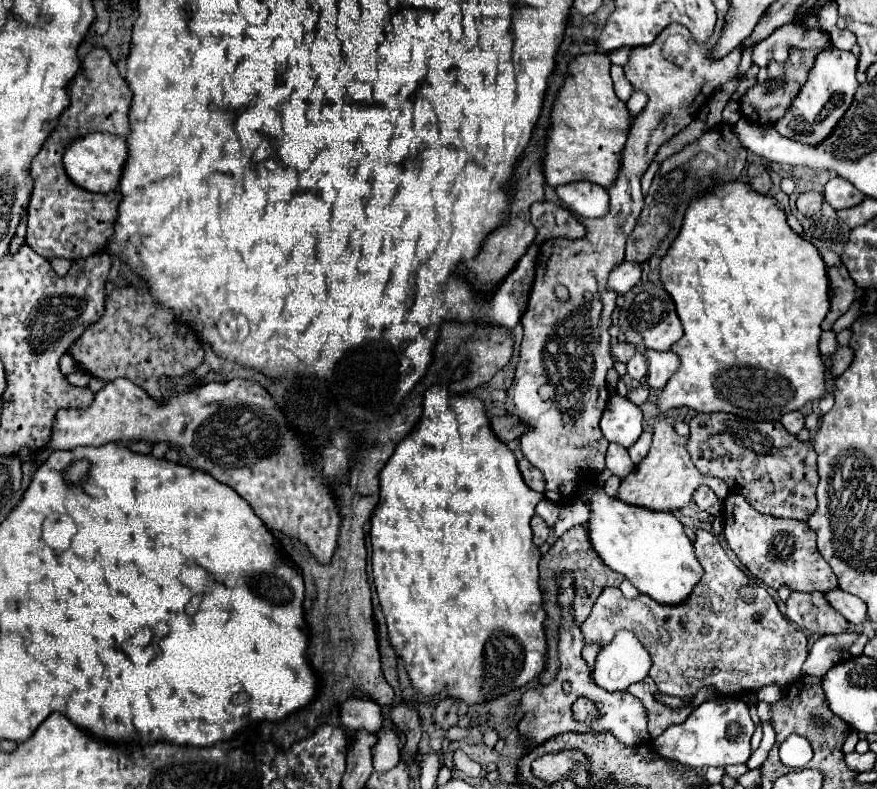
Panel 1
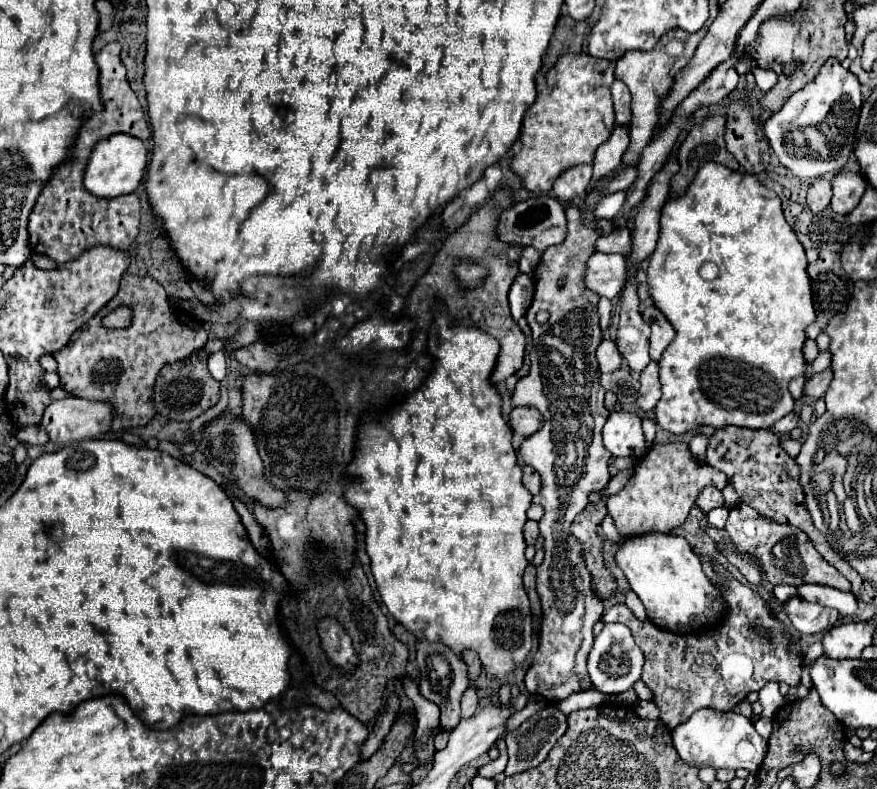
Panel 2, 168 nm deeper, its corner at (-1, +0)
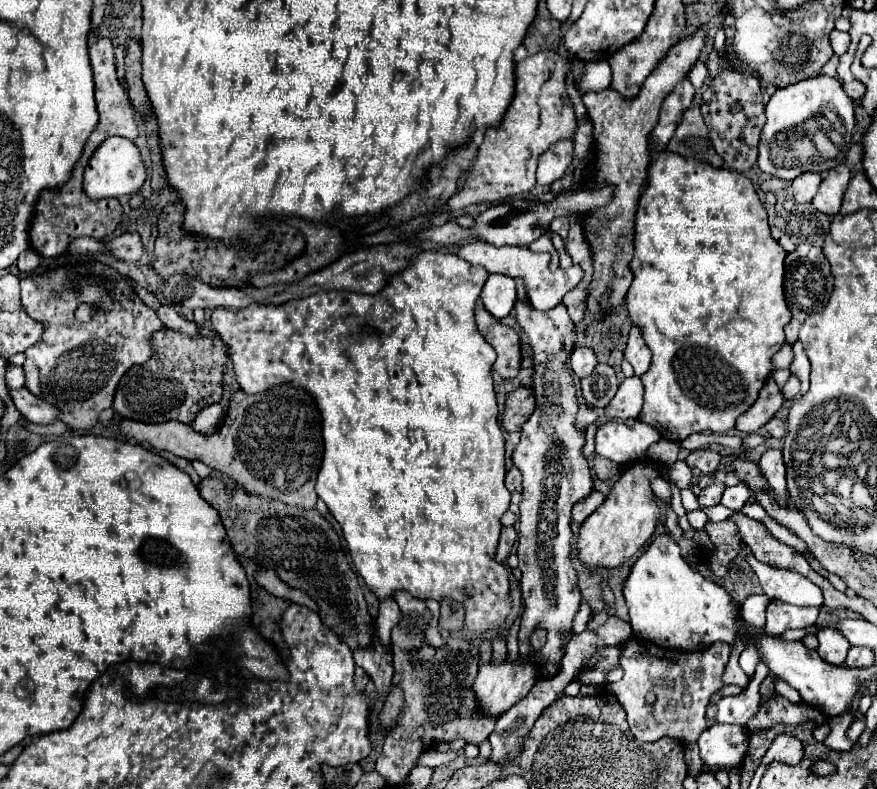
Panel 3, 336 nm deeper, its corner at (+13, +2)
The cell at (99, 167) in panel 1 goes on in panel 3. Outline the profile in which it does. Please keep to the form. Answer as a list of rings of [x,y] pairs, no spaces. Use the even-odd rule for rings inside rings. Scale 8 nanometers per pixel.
[[[112,136],[104,140],[88,160],[88,166],[84,170],[84,194],[90,200],[102,200],[102,198],[118,198],[122,194],[134,194],[146,180],[144,162],[140,158],[138,148],[122,136]]]

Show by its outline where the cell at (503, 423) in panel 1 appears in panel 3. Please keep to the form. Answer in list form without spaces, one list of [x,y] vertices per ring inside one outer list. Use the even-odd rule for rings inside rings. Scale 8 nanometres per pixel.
[[[516,388],[508,394],[504,404],[504,416],[502,416],[502,428],[506,432],[518,432],[522,424],[532,416],[534,412],[534,394],[530,388]]]

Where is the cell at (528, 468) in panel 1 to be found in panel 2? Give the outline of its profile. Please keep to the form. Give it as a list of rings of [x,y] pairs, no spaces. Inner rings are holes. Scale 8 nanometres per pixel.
[[[524,466],[522,470],[524,470],[524,478],[522,478],[524,488],[530,494],[538,494],[540,492],[540,476],[538,476],[538,472],[534,468],[530,468],[530,466]]]

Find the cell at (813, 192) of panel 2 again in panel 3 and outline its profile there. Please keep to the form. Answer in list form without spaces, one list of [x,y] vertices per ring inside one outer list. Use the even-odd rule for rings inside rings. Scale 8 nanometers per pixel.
[[[804,172],[798,178],[794,178],[794,182],[792,182],[794,200],[796,202],[812,202],[820,182],[822,182],[820,174],[814,174],[814,172]]]

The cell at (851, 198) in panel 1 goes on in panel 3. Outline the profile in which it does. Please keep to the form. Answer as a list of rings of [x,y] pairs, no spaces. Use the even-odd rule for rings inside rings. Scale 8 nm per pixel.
[[[844,164],[832,168],[828,176],[822,180],[818,194],[812,200],[814,208],[822,214],[830,214],[830,216],[838,214],[848,182],[850,182],[850,170]]]

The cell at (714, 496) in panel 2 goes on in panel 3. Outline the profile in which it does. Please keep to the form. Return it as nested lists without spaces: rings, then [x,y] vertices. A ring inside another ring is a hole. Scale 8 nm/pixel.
[[[714,480],[708,488],[700,490],[700,494],[698,494],[698,504],[700,504],[702,508],[710,508],[710,506],[720,504],[720,496],[722,496],[724,488],[726,488],[726,486],[724,486],[724,482]]]

